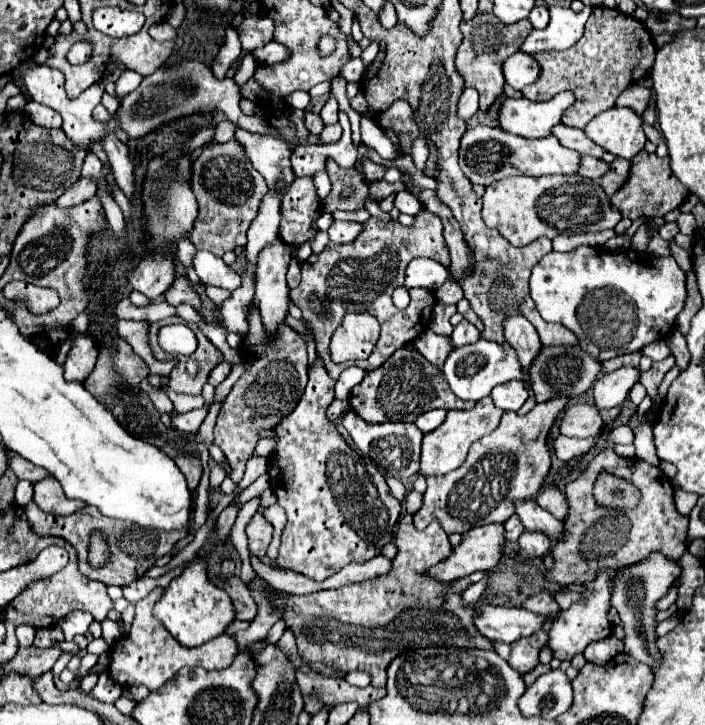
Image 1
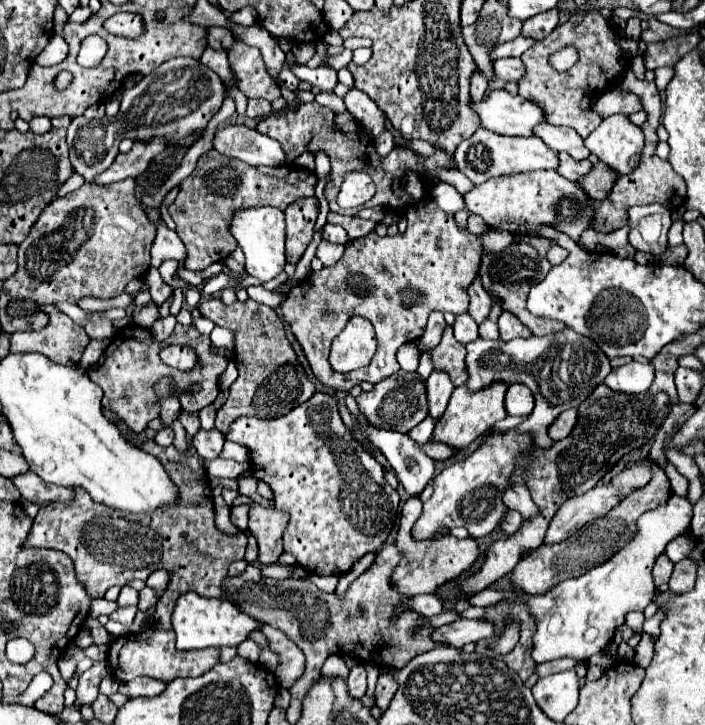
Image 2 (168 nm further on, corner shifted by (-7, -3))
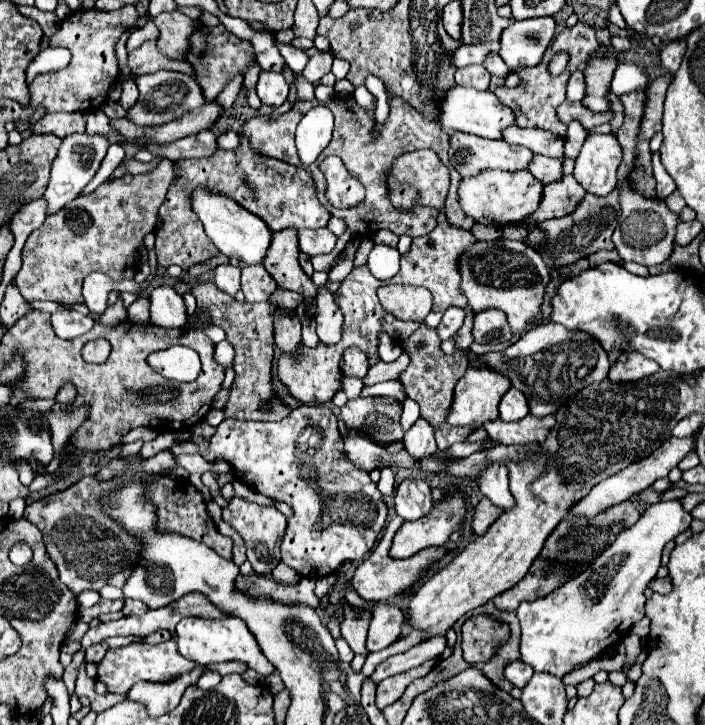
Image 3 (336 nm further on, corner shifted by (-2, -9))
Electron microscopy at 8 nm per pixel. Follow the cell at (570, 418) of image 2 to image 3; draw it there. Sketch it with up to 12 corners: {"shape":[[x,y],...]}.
{"shape":[[527,414],[483,428],[501,444],[543,444],[555,416]]}

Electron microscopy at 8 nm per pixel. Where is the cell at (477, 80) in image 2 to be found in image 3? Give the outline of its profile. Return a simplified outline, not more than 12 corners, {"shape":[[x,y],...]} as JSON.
{"shape":[[475,64],[459,68],[455,82],[465,88],[487,90],[489,72]]}

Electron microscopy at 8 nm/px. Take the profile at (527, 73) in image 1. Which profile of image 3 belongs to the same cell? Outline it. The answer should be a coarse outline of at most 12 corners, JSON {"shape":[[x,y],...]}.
{"shape":[[499,54],[489,56],[483,66],[491,76],[505,78],[507,64]]}

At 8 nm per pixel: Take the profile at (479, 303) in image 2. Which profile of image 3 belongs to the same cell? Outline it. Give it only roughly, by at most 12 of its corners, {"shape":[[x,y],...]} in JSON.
{"shape":[[467,310],[463,326],[453,338],[457,348],[473,344],[475,312]]}

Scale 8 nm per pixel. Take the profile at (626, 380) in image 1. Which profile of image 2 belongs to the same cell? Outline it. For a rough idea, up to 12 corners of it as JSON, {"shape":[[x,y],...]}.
{"shape":[[630,362],[614,368],[604,384],[618,392],[648,392],[654,366]]}

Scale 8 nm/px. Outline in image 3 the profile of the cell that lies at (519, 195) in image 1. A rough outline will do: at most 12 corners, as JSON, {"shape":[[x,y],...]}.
{"shape":[[481,172],[459,184],[475,222],[505,228],[529,218],[543,184],[529,172]]}

